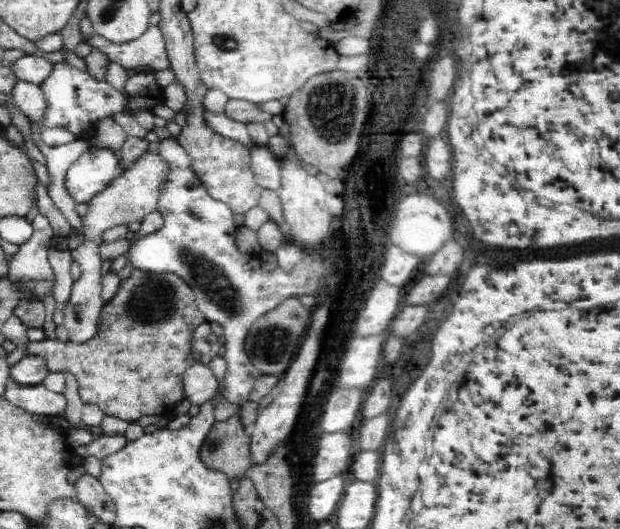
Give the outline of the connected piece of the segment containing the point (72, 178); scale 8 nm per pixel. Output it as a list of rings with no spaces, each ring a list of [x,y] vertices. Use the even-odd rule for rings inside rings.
[[[91,145],[68,169],[65,185],[75,203],[88,203],[117,177],[118,159],[109,148]]]

